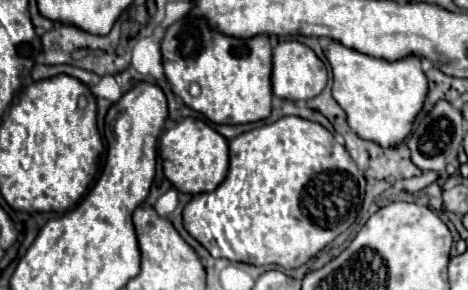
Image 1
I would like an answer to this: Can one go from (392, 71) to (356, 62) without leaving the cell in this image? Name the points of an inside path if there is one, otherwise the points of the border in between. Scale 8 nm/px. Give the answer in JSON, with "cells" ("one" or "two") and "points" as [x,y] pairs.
{"cells":"one","points":[[374,69]]}

